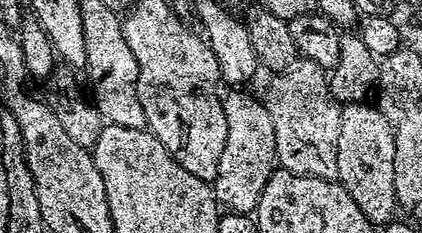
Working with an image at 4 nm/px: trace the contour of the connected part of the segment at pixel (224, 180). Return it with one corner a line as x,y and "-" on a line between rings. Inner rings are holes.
232,90
223,97
226,114
226,146
222,146
222,158
218,162
218,174
211,181
212,191
216,193
216,202
221,209
232,214
252,214
258,206
258,198
262,198
262,190
266,190
266,182
270,182
272,173
277,171
276,143
274,142
274,122
270,122
270,114
263,99
254,97
248,90

